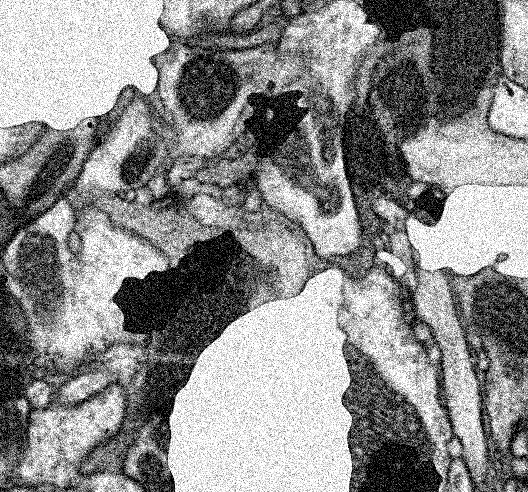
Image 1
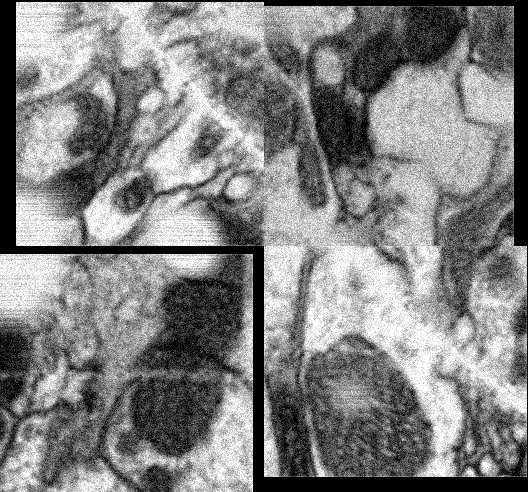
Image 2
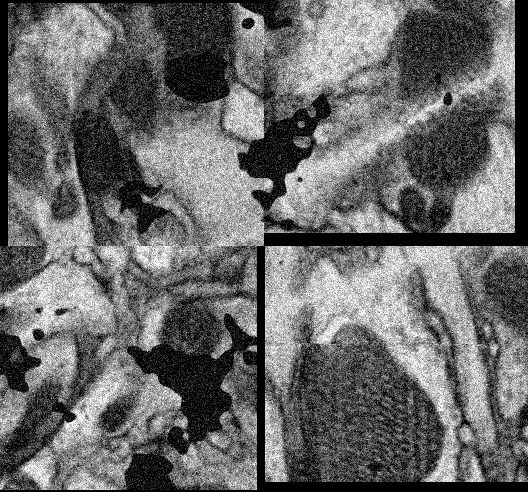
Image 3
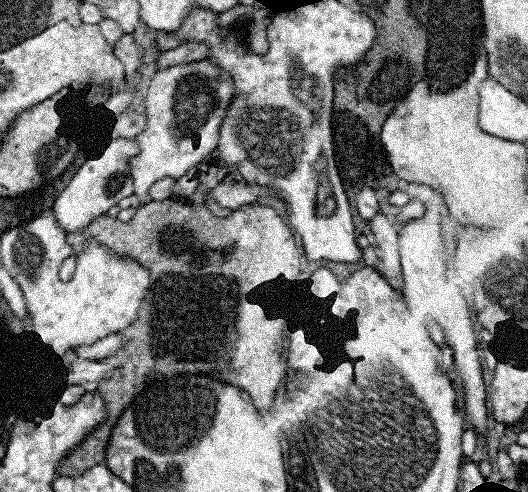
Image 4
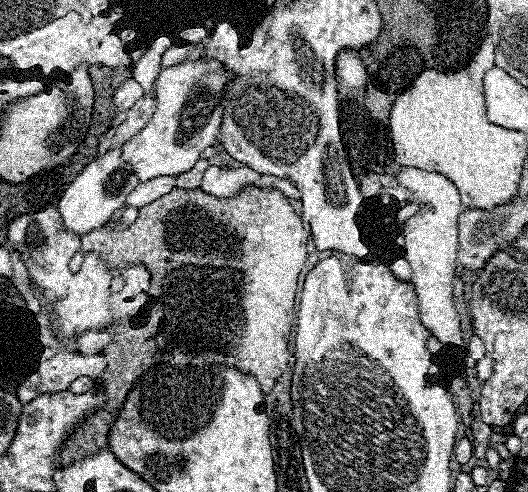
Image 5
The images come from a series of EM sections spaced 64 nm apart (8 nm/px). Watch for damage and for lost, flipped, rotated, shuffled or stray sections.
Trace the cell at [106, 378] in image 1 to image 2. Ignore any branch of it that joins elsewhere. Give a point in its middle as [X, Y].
[73, 389]

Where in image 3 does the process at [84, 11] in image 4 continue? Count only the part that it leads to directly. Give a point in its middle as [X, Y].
[83, 254]

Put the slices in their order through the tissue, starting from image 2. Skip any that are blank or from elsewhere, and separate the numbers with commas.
2, 5, 4, 3, 1

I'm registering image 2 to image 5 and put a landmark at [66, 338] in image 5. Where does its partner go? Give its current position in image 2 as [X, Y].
[62, 354]

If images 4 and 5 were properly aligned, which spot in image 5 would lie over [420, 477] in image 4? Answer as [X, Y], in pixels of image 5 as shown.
[411, 484]

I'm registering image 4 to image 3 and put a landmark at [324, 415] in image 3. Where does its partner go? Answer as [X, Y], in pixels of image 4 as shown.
[321, 420]

